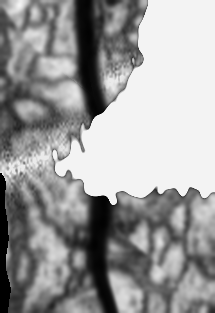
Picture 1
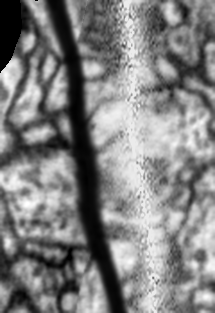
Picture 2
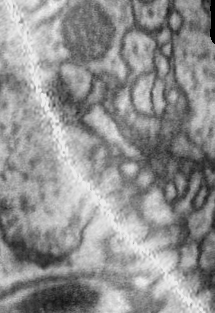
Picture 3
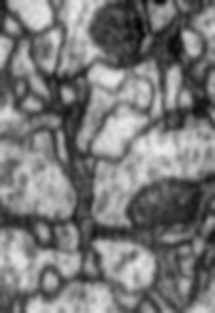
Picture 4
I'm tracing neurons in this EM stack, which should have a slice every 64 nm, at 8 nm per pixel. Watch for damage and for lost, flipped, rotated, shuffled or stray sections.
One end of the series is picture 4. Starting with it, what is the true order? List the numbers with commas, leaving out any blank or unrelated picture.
4, 2, 1, 3

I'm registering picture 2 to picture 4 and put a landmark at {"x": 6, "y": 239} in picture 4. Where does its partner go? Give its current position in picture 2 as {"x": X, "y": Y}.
{"x": 26, "y": 267}

